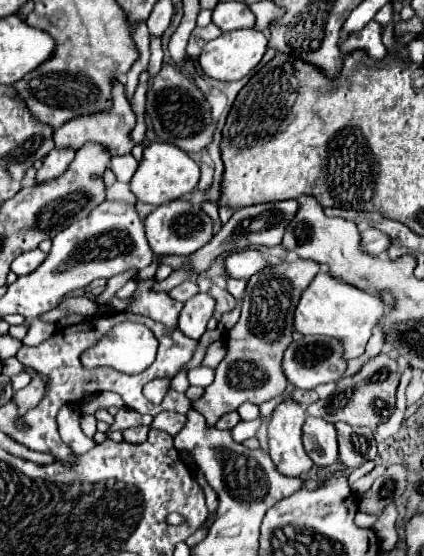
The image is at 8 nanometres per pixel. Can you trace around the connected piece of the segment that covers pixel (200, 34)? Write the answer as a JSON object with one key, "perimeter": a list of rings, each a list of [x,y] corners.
{"perimeter":[[[209,23],[207,27],[195,27],[191,33],[191,39],[189,39],[189,45],[187,45],[187,55],[191,59],[197,59],[201,53],[201,47],[219,35],[221,35],[221,31],[215,23]]]}

